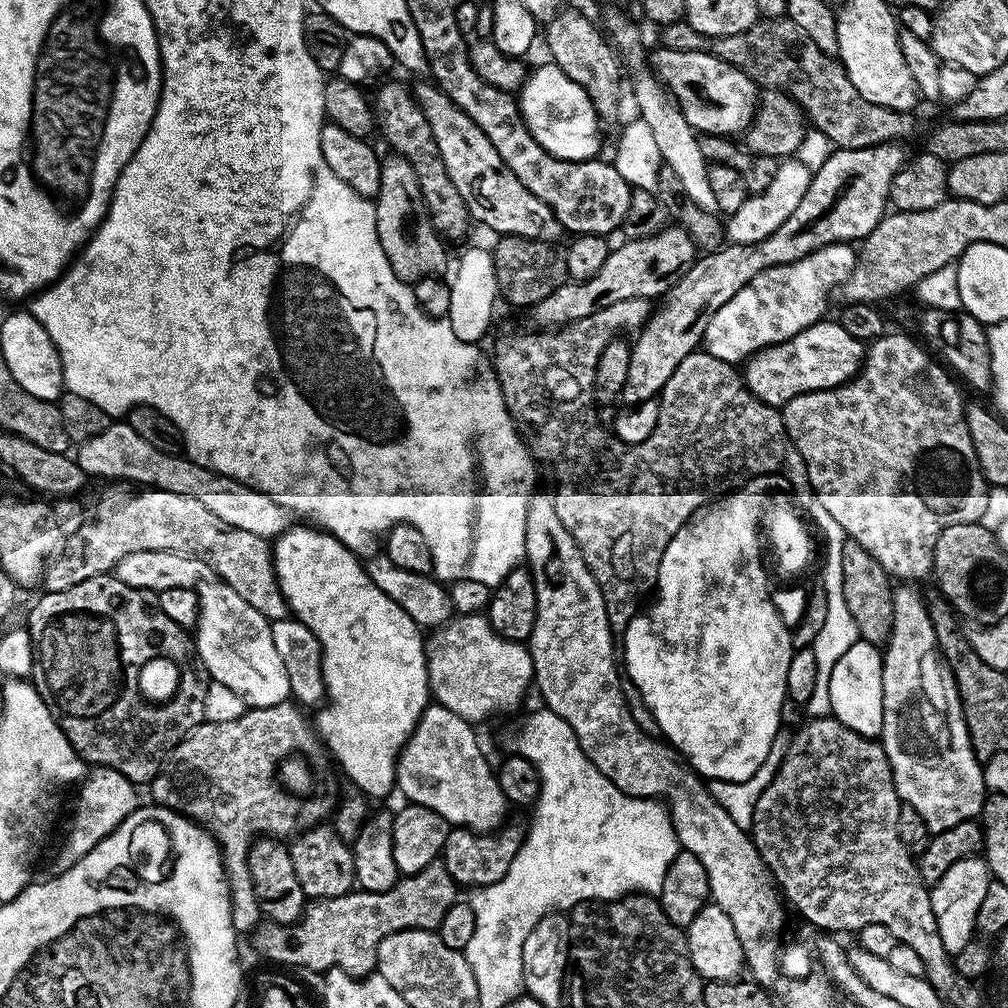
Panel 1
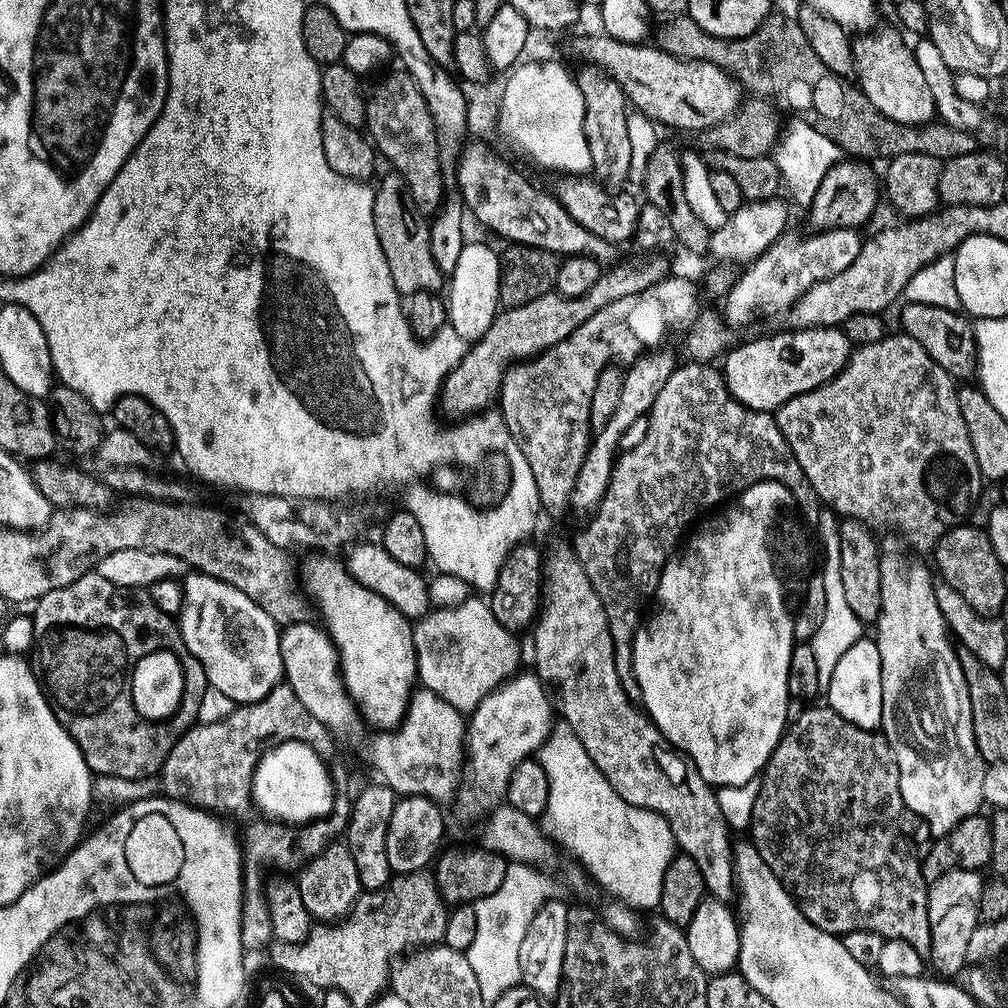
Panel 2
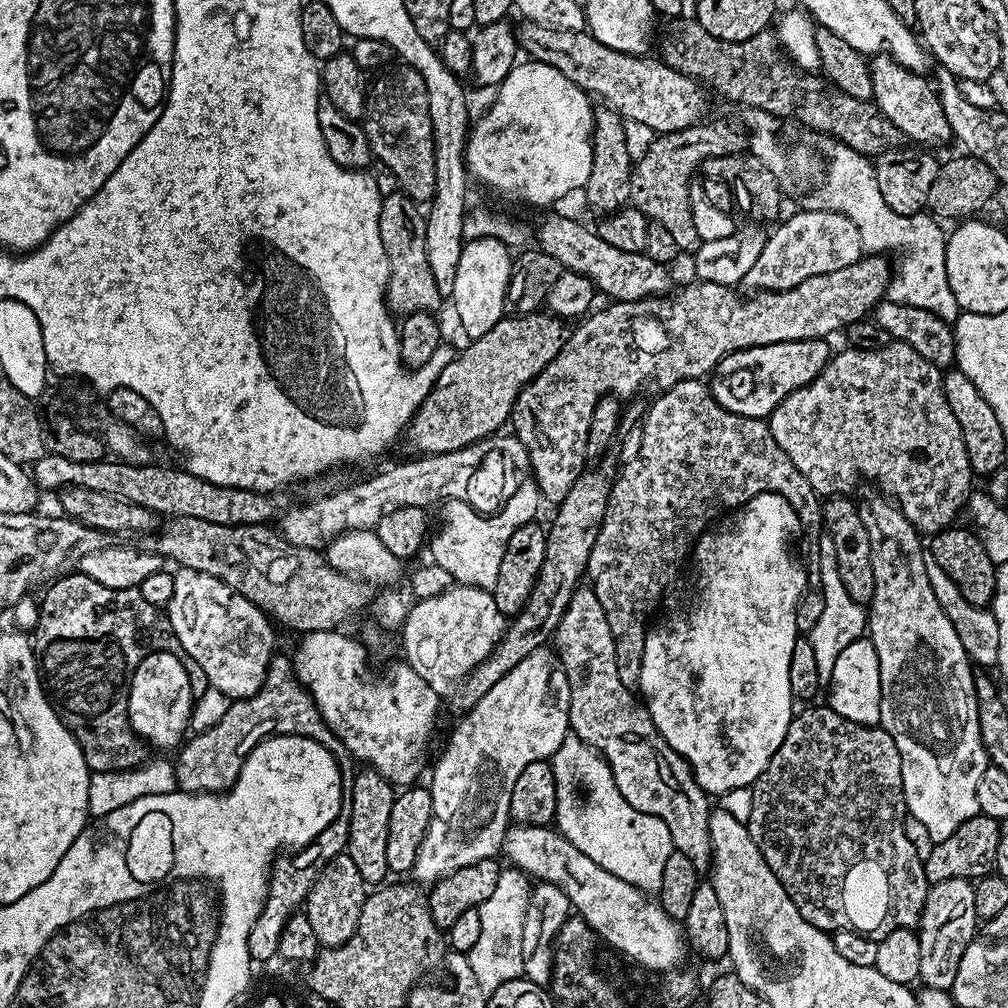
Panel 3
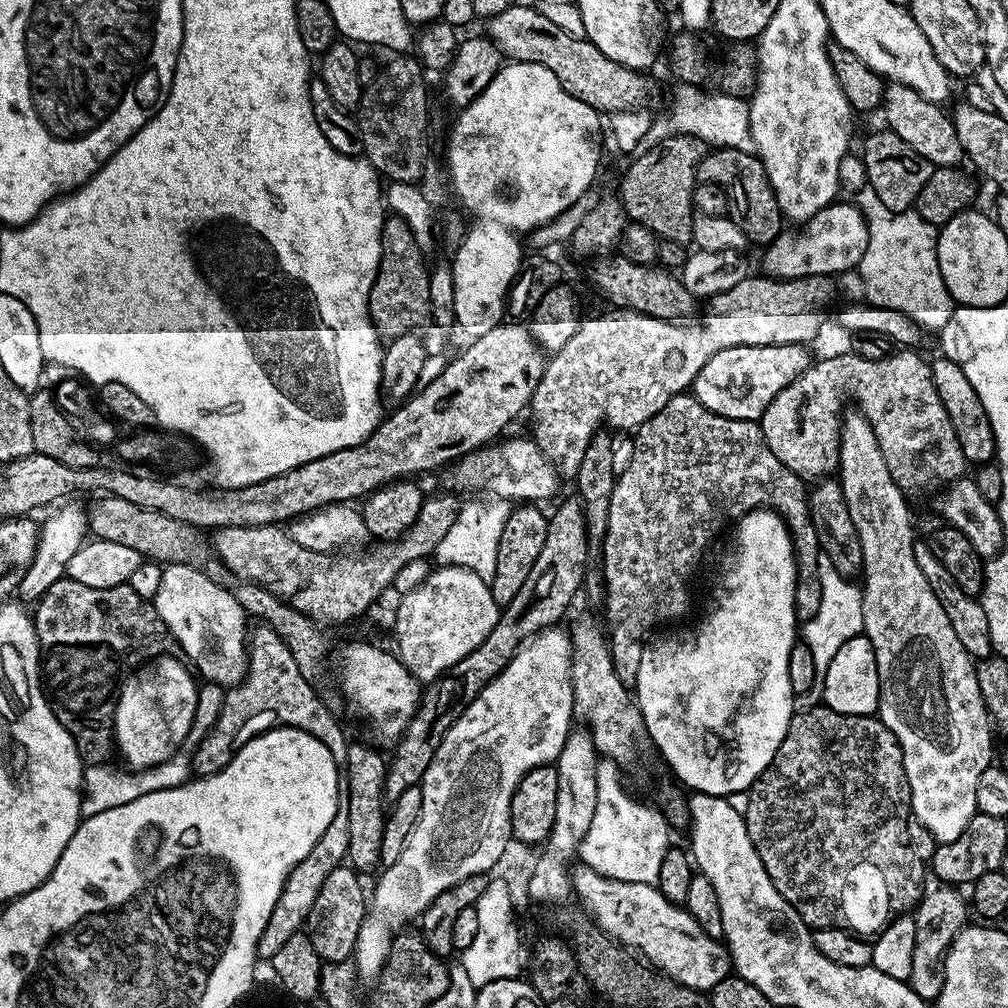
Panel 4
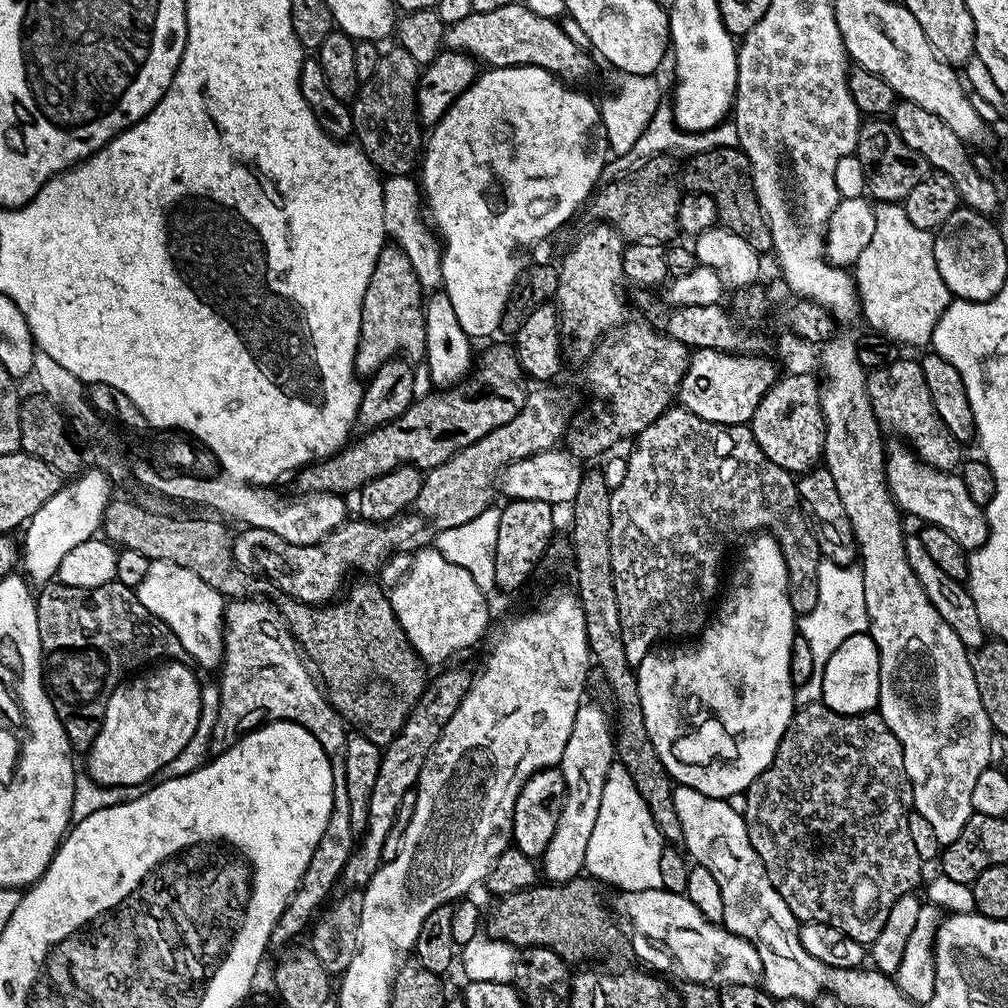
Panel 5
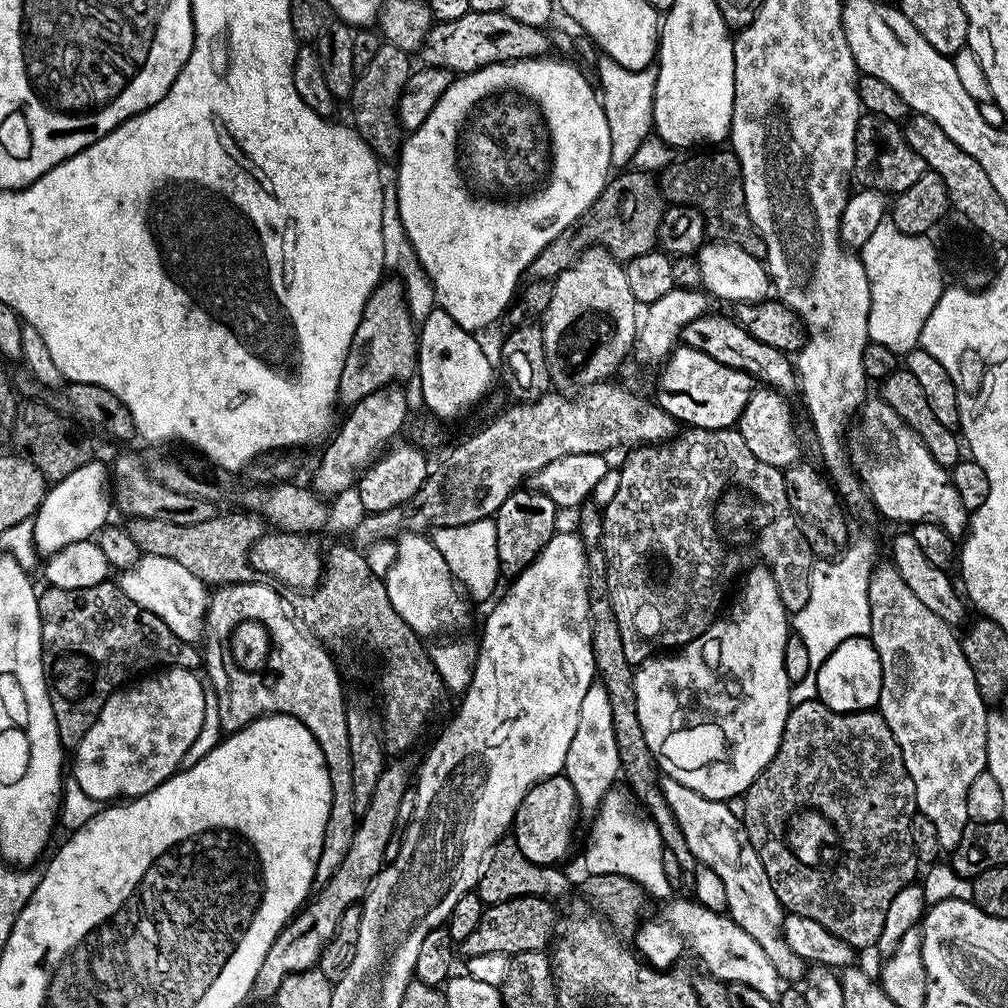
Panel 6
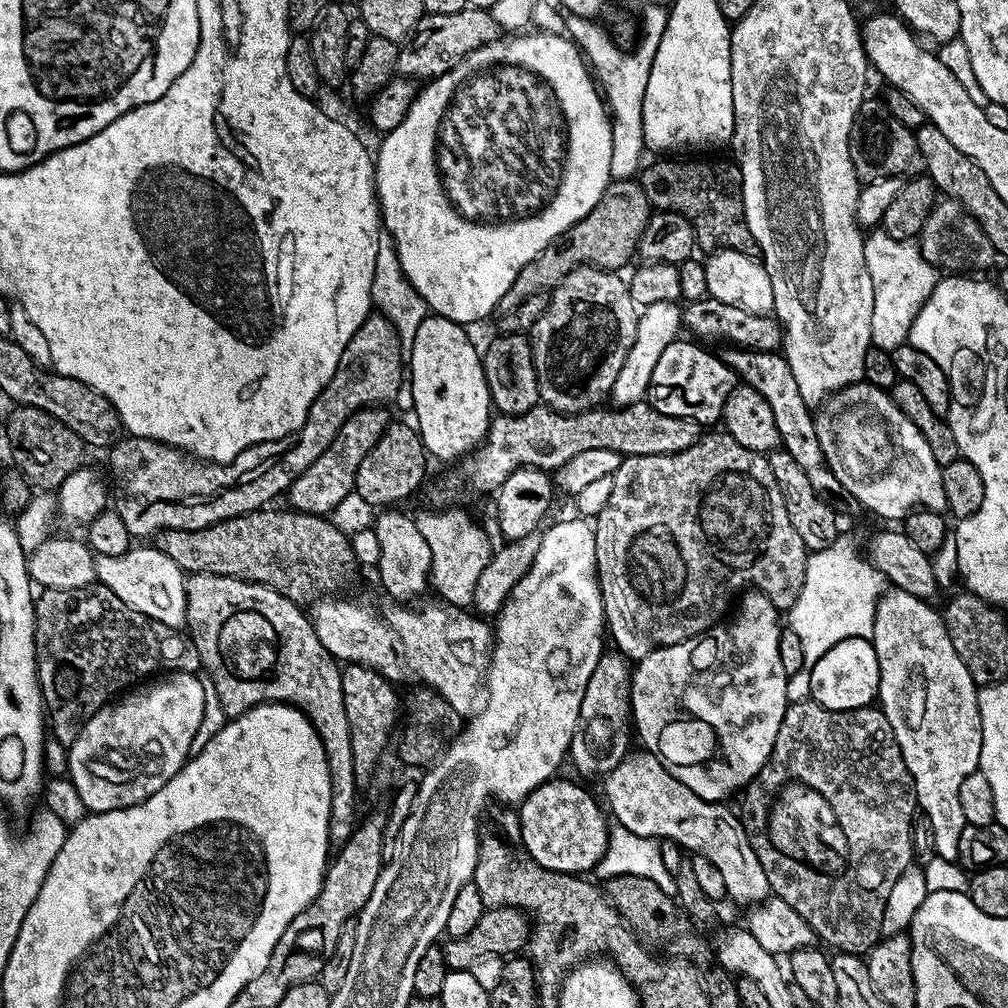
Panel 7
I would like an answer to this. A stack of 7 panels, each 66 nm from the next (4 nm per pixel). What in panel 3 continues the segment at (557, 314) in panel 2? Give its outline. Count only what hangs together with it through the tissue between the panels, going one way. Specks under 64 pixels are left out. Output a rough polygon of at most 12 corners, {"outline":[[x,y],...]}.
{"outline":[[505,315],[441,367],[413,453],[499,433],[564,349],[561,317]]}

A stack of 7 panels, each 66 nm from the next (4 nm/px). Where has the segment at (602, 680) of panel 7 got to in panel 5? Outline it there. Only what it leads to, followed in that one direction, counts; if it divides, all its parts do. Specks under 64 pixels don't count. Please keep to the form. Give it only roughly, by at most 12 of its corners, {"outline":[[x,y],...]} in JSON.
{"outline":[[581,703],[558,765],[564,801],[543,879],[585,871],[614,734]]}

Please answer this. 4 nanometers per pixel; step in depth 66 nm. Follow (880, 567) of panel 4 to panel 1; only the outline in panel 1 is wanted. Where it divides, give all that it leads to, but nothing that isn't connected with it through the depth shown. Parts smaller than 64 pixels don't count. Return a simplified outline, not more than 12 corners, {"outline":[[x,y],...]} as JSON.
{"outline":[[916,586],[893,591],[882,730],[929,833],[979,817],[984,770]]}

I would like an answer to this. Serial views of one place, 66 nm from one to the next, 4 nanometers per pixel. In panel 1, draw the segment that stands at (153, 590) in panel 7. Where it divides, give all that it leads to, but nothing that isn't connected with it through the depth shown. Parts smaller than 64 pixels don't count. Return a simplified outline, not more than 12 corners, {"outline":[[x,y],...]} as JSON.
{"outline":[[229,584],[198,589],[196,655],[248,708],[292,696],[265,616]]}

